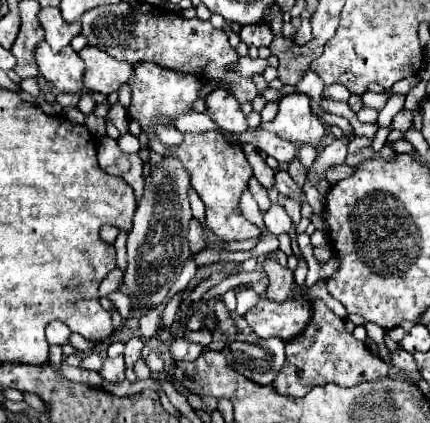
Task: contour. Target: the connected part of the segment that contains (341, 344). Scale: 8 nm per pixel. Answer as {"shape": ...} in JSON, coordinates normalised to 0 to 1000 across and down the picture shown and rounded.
{"shape":[[[726,712],[726,735],[716,773],[665,811],[665,858],[637,896],[637,920],[651,934],[707,939],[740,910],[781,905],[791,915],[823,915],[828,905],[893,896],[902,887],[902,863],[879,839],[865,839],[842,806],[823,801],[823,792],[800,778],[800,759],[781,749],[753,712]]]}

